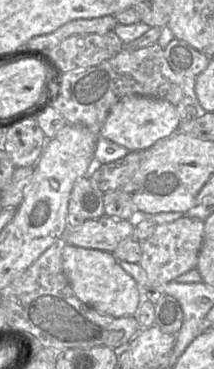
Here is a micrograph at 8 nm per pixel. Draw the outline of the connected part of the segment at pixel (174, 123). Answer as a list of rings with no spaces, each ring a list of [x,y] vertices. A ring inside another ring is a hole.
[[[131,94],[122,97],[111,107],[100,130],[100,136],[129,151],[143,151],[161,138],[176,132],[181,121],[175,106],[166,99]]]

